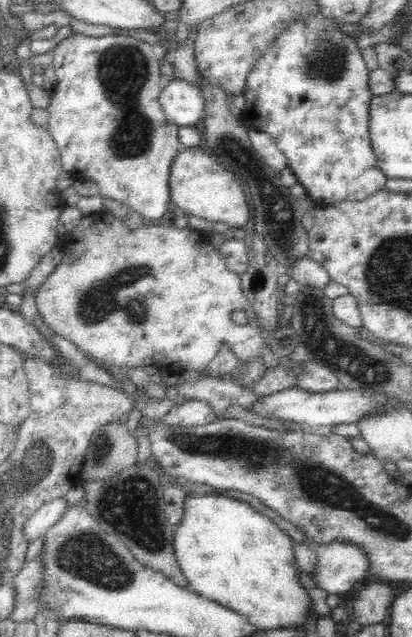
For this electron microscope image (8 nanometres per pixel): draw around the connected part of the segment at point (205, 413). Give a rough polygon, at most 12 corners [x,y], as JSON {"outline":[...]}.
{"outline":[[209,402],[173,406],[163,417],[169,428],[195,427],[218,417]]}

